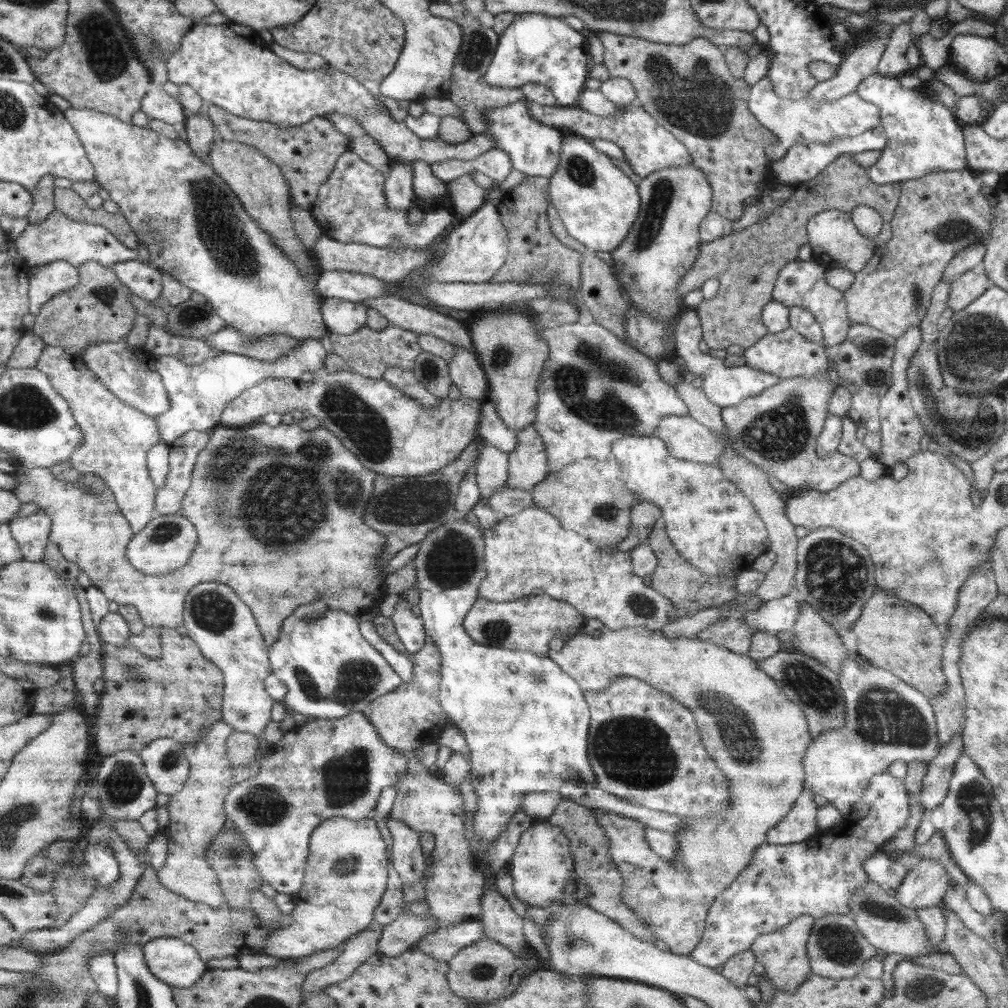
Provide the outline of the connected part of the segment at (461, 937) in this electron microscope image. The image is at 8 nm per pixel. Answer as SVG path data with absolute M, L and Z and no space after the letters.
M478 920L464 921L430 931L409 950L423 950L436 960L450 960L459 950L485 938L483 924Z

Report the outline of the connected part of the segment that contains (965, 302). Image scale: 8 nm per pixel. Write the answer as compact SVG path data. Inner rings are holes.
M970 270L965 274L958 275L951 282L948 307L959 311L970 305L989 288L988 280L990 278L986 272L985 274L974 274L974 270Z

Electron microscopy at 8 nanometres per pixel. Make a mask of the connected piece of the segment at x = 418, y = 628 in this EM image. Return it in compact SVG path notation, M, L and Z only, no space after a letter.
M399 600L390 619L399 639L410 654L418 652L424 646L427 634L423 620L412 613L406 601Z

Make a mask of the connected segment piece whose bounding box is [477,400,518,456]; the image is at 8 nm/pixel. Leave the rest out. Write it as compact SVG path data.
M486 400L482 402L477 434L489 445L509 454L517 447L517 433L510 430L497 415L496 408Z

